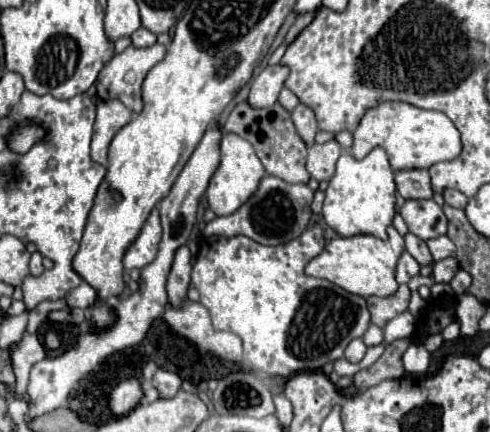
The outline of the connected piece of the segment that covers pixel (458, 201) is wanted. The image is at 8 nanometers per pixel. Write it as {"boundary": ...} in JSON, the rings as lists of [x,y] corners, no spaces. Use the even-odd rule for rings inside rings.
{"boundary":[[[446,190],[444,200],[446,200],[446,204],[450,204],[454,208],[466,208],[466,204],[468,204],[468,198],[458,190]]]}

